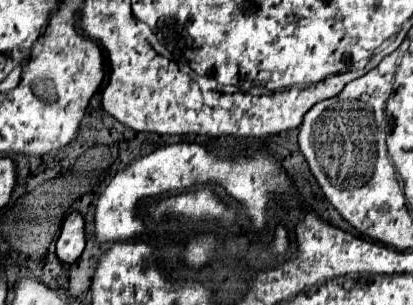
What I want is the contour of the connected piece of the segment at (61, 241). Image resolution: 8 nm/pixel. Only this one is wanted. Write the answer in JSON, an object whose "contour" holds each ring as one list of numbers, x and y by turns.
{"contour":[[73,212,65,218,61,234,57,238,57,258,63,266,75,264,85,248,85,222,83,216]]}

